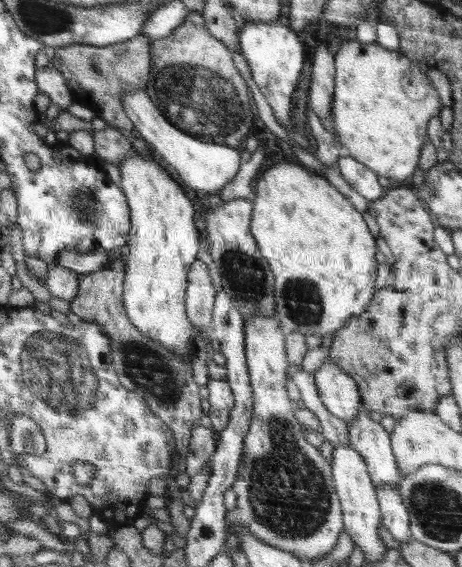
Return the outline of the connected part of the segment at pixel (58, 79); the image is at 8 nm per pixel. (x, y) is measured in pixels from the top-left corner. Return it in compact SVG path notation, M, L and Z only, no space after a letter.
M52 64L39 67L36 80L38 94L46 94L51 100L50 105L58 106L63 111L70 108L70 102L74 101L70 89L66 86L63 75Z

